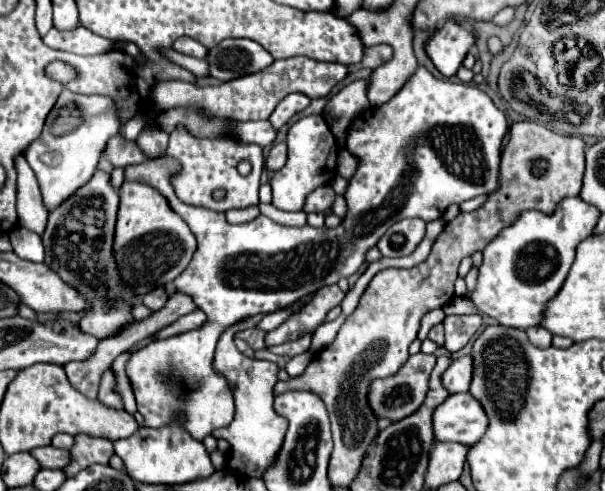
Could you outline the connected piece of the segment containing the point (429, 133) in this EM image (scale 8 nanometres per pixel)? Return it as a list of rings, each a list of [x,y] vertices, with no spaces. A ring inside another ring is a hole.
[[[418,68],[418,70],[414,72],[414,76],[404,84],[404,88],[402,88],[390,102],[372,108],[372,112],[370,112],[370,108],[368,108],[366,112],[362,112],[362,114],[352,122],[352,128],[348,130],[348,138],[346,138],[346,148],[360,160],[360,164],[358,164],[356,174],[350,178],[350,182],[348,182],[348,192],[346,192],[346,196],[344,196],[344,198],[346,198],[346,204],[348,204],[348,216],[342,220],[342,226],[332,228],[332,230],[328,230],[328,228],[312,228],[312,226],[290,228],[290,226],[282,226],[282,224],[278,224],[278,222],[266,218],[264,214],[260,214],[258,218],[254,218],[254,220],[250,220],[250,222],[244,222],[244,224],[230,224],[222,212],[212,212],[212,210],[206,210],[206,208],[188,206],[188,204],[184,204],[184,202],[180,202],[180,200],[176,198],[176,194],[174,194],[174,190],[172,190],[172,186],[170,186],[170,178],[172,178],[172,174],[178,170],[176,160],[148,160],[148,162],[144,162],[144,164],[126,166],[126,168],[124,168],[124,178],[130,180],[130,182],[136,180],[136,182],[142,182],[142,184],[148,184],[148,186],[156,188],[156,190],[168,200],[170,208],[172,208],[178,216],[184,218],[184,222],[190,226],[192,234],[196,236],[198,248],[196,248],[196,252],[194,252],[190,264],[186,266],[186,270],[184,270],[174,282],[168,282],[168,284],[164,286],[164,290],[166,290],[168,296],[172,296],[172,294],[176,294],[176,292],[188,294],[188,296],[202,308],[202,312],[208,316],[208,320],[202,324],[201,328],[172,336],[172,338],[166,338],[166,340],[152,342],[152,344],[144,346],[142,350],[138,350],[136,354],[132,354],[132,358],[130,358],[130,362],[128,362],[128,376],[130,376],[132,388],[134,388],[134,392],[136,392],[138,412],[144,416],[144,426],[160,428],[160,426],[172,424],[172,420],[176,420],[176,418],[184,418],[184,420],[182,420],[182,424],[184,424],[182,428],[184,428],[192,438],[196,438],[196,440],[204,440],[204,436],[208,436],[208,434],[210,434],[212,430],[216,430],[218,426],[228,426],[228,424],[232,422],[232,414],[234,414],[232,392],[230,392],[226,380],[224,380],[220,374],[216,374],[214,368],[212,368],[214,348],[216,348],[216,344],[218,344],[220,334],[222,334],[228,326],[236,324],[238,320],[242,320],[242,318],[246,318],[246,316],[254,316],[254,314],[260,314],[260,312],[276,312],[276,310],[284,308],[286,304],[292,304],[292,302],[296,302],[296,300],[300,300],[300,298],[304,298],[304,296],[308,296],[308,294],[314,294],[314,292],[316,292],[318,288],[322,288],[322,286],[336,284],[340,278],[352,276],[352,274],[362,266],[366,252],[368,252],[372,246],[376,246],[376,242],[380,240],[380,236],[382,236],[392,224],[396,224],[396,222],[400,222],[400,220],[404,220],[404,218],[422,218],[424,222],[430,222],[430,220],[440,218],[442,212],[444,212],[450,204],[462,204],[462,202],[466,202],[466,200],[470,200],[470,198],[474,198],[474,196],[494,192],[494,190],[498,188],[500,144],[502,144],[502,138],[504,138],[504,134],[506,134],[506,128],[508,128],[508,122],[506,122],[504,112],[500,112],[500,110],[494,106],[494,102],[490,100],[490,96],[488,96],[486,92],[482,92],[476,85],[463,82],[454,83],[449,79],[436,80],[426,68]]]

